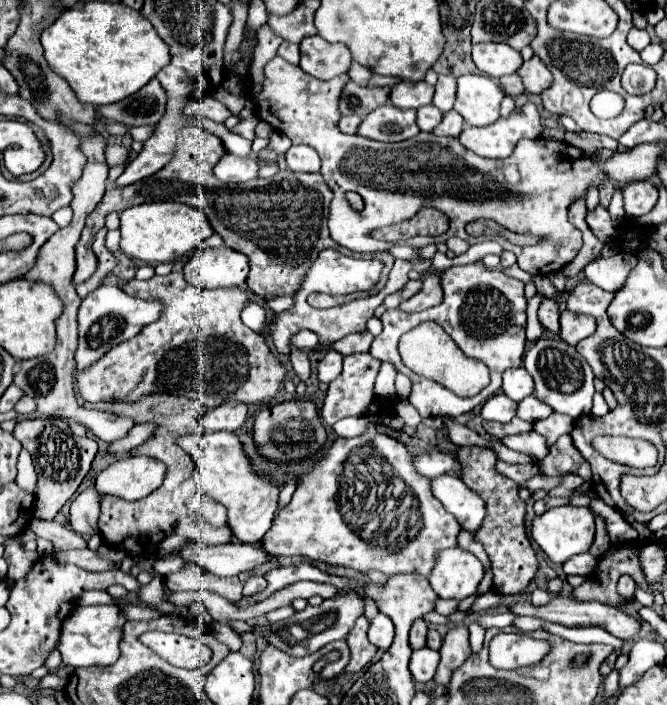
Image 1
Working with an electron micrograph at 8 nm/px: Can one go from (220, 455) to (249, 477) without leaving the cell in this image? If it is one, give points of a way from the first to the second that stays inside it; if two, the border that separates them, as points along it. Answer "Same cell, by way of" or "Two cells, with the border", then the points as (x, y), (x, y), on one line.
Same cell, by way of (233, 469)

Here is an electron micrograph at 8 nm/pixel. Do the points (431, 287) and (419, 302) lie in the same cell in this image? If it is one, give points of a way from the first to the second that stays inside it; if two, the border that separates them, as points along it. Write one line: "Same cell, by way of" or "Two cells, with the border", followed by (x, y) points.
Same cell, by way of (431, 299)

